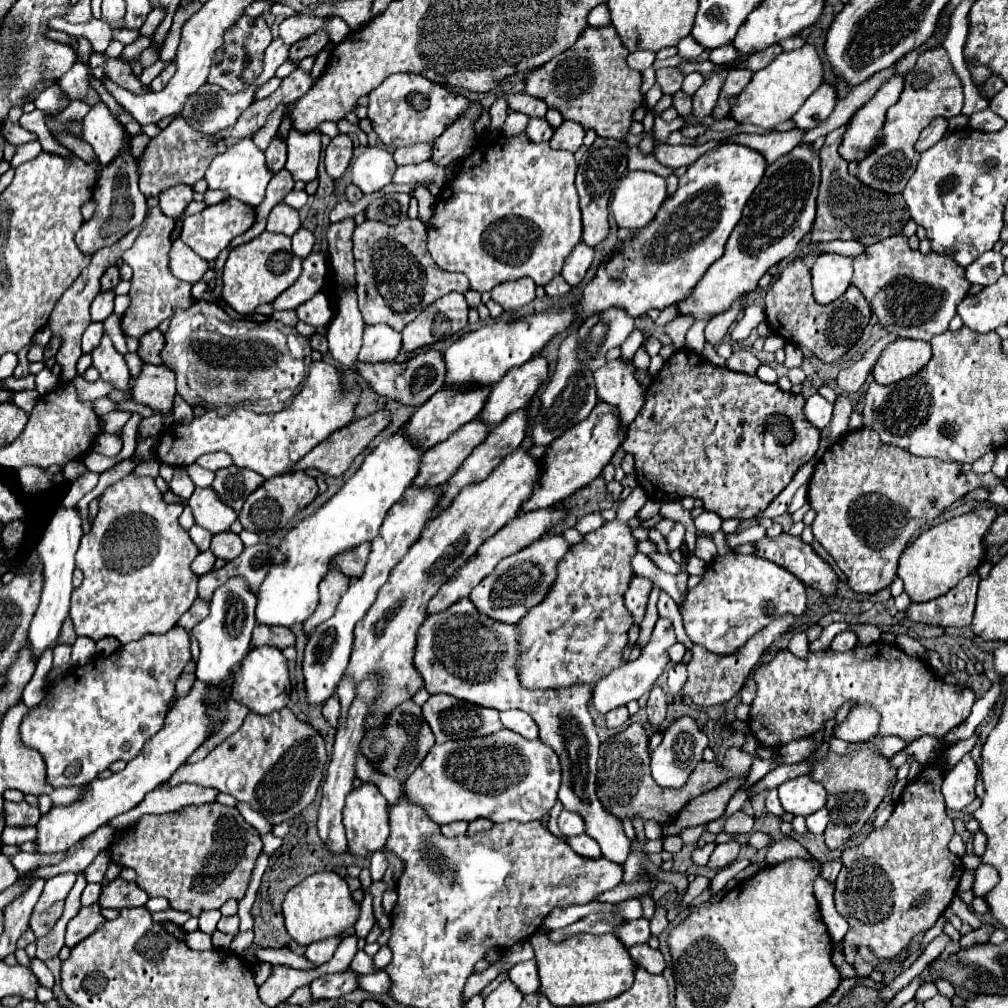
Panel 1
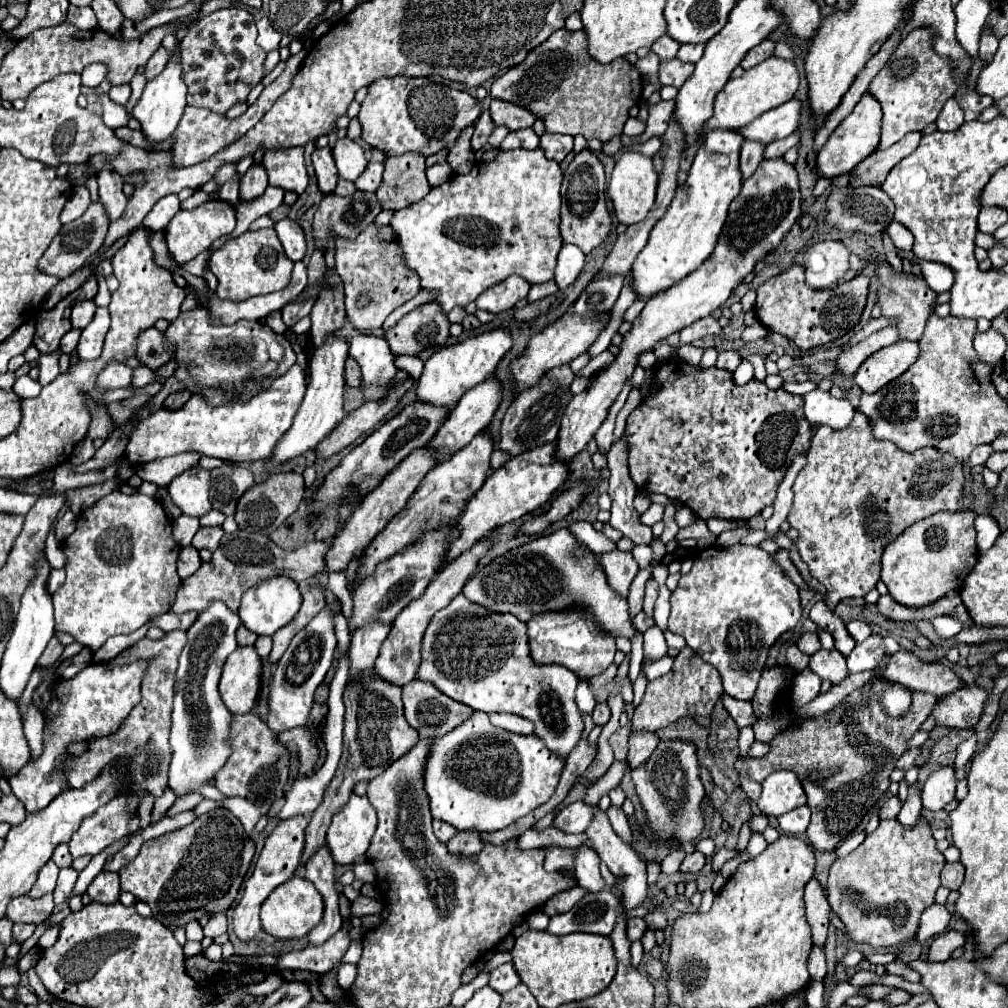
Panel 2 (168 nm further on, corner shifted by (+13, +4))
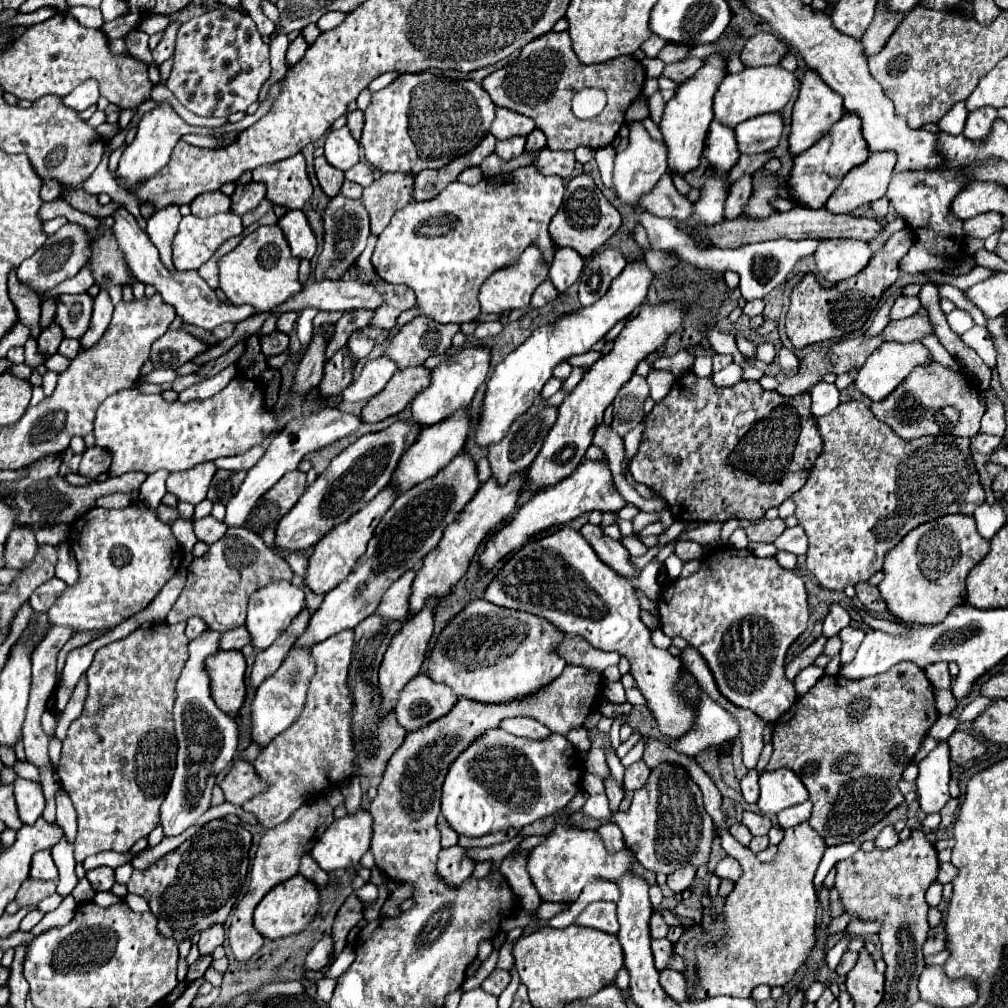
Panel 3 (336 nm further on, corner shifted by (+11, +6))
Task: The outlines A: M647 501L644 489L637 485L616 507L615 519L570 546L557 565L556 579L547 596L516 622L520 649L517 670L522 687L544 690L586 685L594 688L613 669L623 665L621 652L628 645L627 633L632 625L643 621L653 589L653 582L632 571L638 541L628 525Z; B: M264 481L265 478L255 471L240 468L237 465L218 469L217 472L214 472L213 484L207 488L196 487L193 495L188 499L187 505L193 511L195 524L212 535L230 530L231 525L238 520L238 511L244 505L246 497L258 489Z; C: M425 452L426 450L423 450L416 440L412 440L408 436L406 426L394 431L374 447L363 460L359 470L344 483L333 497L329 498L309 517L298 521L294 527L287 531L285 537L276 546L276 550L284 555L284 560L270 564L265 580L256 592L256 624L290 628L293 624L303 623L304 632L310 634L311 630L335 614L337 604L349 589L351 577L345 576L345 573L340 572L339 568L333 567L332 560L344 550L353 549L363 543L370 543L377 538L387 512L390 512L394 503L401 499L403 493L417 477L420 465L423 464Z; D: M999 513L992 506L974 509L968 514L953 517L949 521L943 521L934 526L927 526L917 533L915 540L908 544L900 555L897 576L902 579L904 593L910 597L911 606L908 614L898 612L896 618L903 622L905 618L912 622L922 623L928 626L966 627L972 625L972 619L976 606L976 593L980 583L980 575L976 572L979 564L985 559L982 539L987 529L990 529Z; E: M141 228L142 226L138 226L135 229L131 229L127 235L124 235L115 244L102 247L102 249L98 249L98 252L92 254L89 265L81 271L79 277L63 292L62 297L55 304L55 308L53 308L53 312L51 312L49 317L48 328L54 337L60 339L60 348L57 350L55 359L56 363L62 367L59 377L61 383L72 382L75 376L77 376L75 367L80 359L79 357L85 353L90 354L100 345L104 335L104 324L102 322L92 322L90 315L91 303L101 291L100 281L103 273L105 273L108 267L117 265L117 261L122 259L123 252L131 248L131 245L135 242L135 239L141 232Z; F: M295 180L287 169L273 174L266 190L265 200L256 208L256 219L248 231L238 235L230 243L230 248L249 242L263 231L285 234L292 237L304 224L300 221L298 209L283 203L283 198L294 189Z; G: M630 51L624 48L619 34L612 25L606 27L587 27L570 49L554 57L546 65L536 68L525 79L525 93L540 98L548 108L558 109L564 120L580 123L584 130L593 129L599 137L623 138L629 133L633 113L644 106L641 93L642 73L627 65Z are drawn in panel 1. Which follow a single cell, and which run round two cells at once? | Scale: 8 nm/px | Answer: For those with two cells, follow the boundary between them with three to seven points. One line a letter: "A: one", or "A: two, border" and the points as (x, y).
A: two, border (634, 574), (623, 593), (623, 603), (631, 615), (633, 624)
B: two, border (210, 486), (225, 504), (237, 512)
C: two, border (332, 566), (318, 583), (319, 599), (314, 610), (302, 622)
D: two, border (975, 572), (972, 571), (941, 595), (929, 600), (912, 602)
E: two, border (92, 322), (82, 332), (80, 347), (83, 353)
F: two, border (282, 202), (278, 202), (268, 212), (265, 224), (266, 229)
G: one

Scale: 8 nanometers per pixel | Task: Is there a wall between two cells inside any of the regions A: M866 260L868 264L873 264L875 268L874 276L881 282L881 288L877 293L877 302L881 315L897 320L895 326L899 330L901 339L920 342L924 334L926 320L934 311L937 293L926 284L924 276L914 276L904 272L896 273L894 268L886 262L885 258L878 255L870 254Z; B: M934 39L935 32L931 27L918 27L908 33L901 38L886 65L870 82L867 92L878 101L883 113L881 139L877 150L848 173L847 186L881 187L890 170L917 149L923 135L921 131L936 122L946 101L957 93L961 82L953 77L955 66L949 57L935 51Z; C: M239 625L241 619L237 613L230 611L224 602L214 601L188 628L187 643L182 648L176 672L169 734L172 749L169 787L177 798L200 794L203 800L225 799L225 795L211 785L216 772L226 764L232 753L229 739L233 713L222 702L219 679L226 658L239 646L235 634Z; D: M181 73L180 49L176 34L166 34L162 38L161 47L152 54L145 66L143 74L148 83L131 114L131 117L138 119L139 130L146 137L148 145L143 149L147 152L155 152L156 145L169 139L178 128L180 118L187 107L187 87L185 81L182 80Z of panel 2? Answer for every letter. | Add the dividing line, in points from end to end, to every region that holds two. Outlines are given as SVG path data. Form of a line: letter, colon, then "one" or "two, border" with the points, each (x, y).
A: one
B: two, border (920, 132), (918, 130), (911, 130), (889, 146), (877, 150)
C: one
D: two, border (161, 46), (169, 53), (169, 59), (165, 67), (148, 81)

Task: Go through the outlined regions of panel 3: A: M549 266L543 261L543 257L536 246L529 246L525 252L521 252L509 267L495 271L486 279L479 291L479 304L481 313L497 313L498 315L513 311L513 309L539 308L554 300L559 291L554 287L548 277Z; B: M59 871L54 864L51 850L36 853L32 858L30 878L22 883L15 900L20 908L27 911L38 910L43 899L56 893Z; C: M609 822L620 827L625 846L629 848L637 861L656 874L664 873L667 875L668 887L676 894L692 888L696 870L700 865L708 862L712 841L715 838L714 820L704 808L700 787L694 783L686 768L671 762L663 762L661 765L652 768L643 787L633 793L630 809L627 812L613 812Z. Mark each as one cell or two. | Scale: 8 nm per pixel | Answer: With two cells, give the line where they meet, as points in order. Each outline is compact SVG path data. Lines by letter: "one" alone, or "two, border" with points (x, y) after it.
A: two, border (548, 279), (543, 280), (532, 291), (528, 304), (529, 307)
B: two, border (30, 877), (41, 881), (56, 882)
C: two, border (697, 867), (687, 862), (667, 875)

